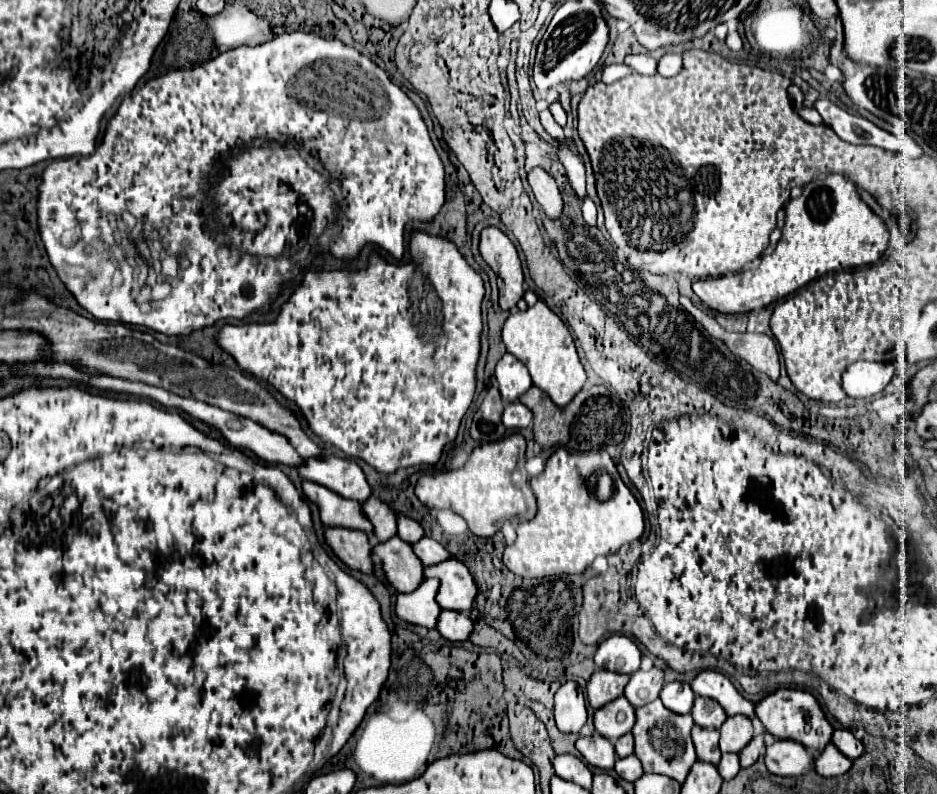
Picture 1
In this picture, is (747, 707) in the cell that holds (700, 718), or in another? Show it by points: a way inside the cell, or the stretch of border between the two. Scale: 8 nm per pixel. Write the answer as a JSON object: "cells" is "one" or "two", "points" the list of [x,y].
{"cells":"two","points":[[695,695],[713,698],[714,700],[716,700],[717,703],[720,703],[720,706],[724,708],[726,714],[729,717]]}

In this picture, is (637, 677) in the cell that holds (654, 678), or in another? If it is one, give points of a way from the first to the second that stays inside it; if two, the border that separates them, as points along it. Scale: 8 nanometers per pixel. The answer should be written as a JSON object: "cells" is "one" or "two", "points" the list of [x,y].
{"cells":"one","points":[[656,674]]}

